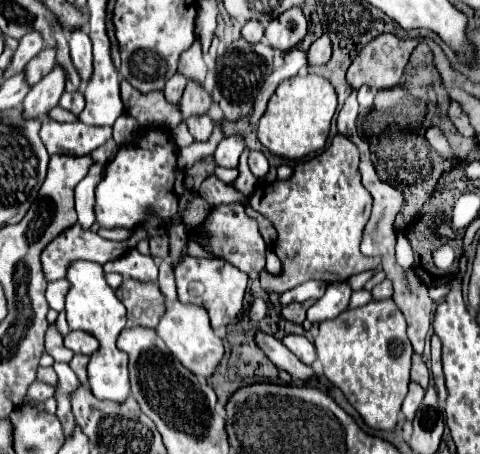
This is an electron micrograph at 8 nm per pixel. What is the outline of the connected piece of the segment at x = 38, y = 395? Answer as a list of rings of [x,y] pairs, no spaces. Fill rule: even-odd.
[[[32,382],[32,386],[28,388],[26,396],[24,396],[24,404],[32,404],[32,402],[44,402],[46,398],[54,396],[54,388],[50,388],[44,382]]]

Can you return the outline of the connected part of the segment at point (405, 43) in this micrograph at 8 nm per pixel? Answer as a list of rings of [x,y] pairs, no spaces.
[[[380,34],[378,38],[374,38],[372,42],[368,42],[360,54],[356,56],[356,60],[350,64],[348,72],[346,72],[346,80],[348,86],[352,90],[358,90],[362,84],[376,88],[376,90],[384,90],[384,88],[392,88],[398,84],[402,72],[404,72],[404,64],[408,64],[410,54],[414,50],[414,46],[420,42],[420,38],[412,38],[412,40],[400,40],[394,34]]]

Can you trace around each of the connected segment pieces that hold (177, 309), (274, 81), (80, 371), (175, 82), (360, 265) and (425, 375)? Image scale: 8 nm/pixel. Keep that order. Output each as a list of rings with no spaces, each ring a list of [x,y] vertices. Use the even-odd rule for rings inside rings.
[[[180,300],[166,302],[166,312],[156,326],[156,334],[188,370],[202,378],[210,378],[224,356],[224,344],[218,336],[214,336],[206,308],[200,308],[196,304],[180,304]]]
[[[296,48],[290,50],[290,52],[286,52],[286,56],[284,56],[284,66],[277,68],[270,76],[266,77],[266,80],[264,80],[261,89],[256,95],[254,108],[252,108],[250,114],[251,125],[256,124],[264,114],[268,101],[278,85],[282,83],[282,81],[296,76],[298,70],[300,70],[304,64],[306,64],[306,52],[296,50]]]
[[[74,356],[70,360],[70,368],[76,372],[78,380],[86,386],[88,384],[88,372],[86,372],[86,364],[88,364],[88,356]]]
[[[174,74],[168,82],[166,82],[166,88],[164,88],[164,96],[170,104],[178,104],[180,102],[180,96],[186,88],[186,80],[182,74]]]
[[[336,134],[330,146],[314,156],[312,160],[300,162],[294,166],[294,174],[290,180],[276,180],[272,184],[260,184],[252,196],[250,196],[250,206],[264,214],[272,226],[278,230],[276,238],[276,256],[282,262],[282,272],[278,276],[270,272],[260,272],[260,282],[264,292],[274,292],[274,294],[284,294],[286,290],[306,282],[308,278],[322,278],[326,282],[336,282],[336,280],[346,280],[352,274],[372,270],[380,266],[380,258],[368,258],[360,252],[360,238],[364,224],[370,218],[370,208],[372,208],[372,196],[366,192],[366,188],[360,182],[360,172],[358,172],[358,148],[346,138]]]
[[[418,354],[412,356],[412,372],[410,372],[410,378],[414,382],[418,382],[422,388],[428,388],[428,378],[430,378],[430,372],[426,368],[426,364],[422,362],[422,358]]]

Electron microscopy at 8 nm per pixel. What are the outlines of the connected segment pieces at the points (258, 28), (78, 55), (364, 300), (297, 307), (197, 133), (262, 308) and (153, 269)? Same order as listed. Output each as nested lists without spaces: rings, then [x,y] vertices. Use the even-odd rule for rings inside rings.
[[[250,20],[250,22],[244,24],[244,28],[242,28],[242,38],[244,38],[246,42],[256,44],[256,42],[262,40],[262,36],[264,36],[264,26],[262,26],[258,20]]]
[[[82,30],[70,34],[70,56],[82,82],[88,82],[92,76],[92,42]]]
[[[361,289],[352,293],[348,308],[357,308],[367,304],[370,301],[372,301],[371,292],[366,289]]]
[[[306,300],[306,302],[292,302],[292,304],[286,304],[282,308],[282,316],[290,322],[296,322],[296,324],[302,324],[304,318],[306,318],[306,310],[314,304],[314,300]]]
[[[192,116],[186,124],[196,142],[206,142],[214,130],[214,122],[210,120],[210,116]]]
[[[262,298],[254,300],[254,304],[250,306],[250,320],[254,320],[254,324],[256,324],[264,318],[264,314],[266,314],[266,302]]]
[[[136,248],[128,250],[116,260],[110,260],[104,264],[104,272],[118,272],[122,276],[130,276],[136,280],[156,280],[158,278],[158,266],[152,256],[140,254]]]

